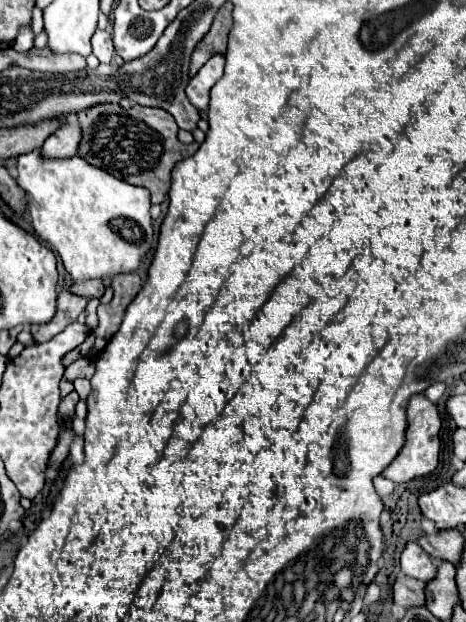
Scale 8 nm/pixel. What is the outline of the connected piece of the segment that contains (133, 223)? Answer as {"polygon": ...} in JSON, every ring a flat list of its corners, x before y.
{"polygon":[[33,150,25,156,17,158,17,182,25,190,27,210,31,216,33,230,43,242,47,242,53,250,57,250,63,268,75,282,91,280,91,278,113,278,117,274,133,272,147,250,153,246,153,226,149,218,149,192,139,186,131,186,115,176,91,166,87,160,73,156,63,160,43,158,39,150]]}

